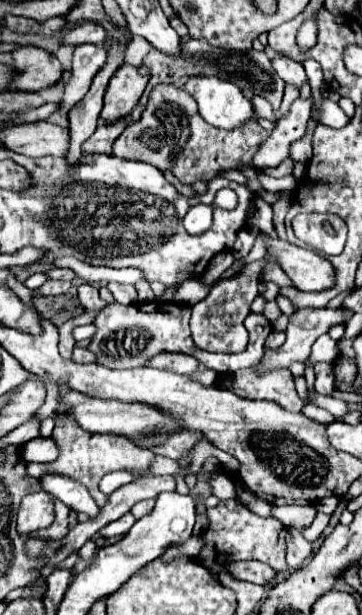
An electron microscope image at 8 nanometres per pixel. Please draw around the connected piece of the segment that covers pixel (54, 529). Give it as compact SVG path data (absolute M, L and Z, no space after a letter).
M55 501L55 521L51 523L51 527L47 527L35 535L45 537L45 539L61 539L75 527L75 523L77 523L77 513L73 509L69 509L65 503Z

